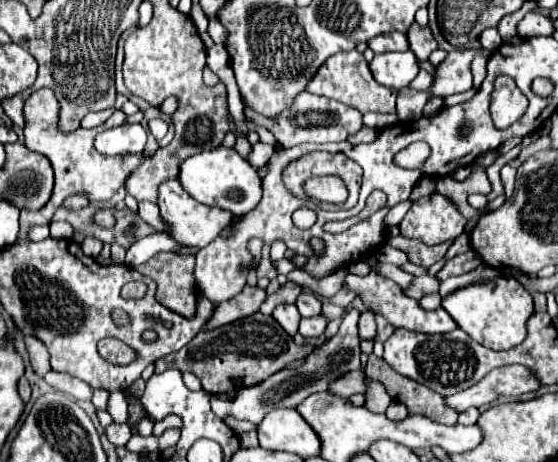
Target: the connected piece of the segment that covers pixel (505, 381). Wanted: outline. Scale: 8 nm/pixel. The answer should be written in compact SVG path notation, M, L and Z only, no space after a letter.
M504 366L492 370L484 380L474 384L472 388L452 394L446 398L446 406L456 410L458 414L462 410L468 410L470 406L480 408L482 404L494 402L498 396L520 396L526 392L534 392L540 384L532 380L530 372L526 368L516 366Z

